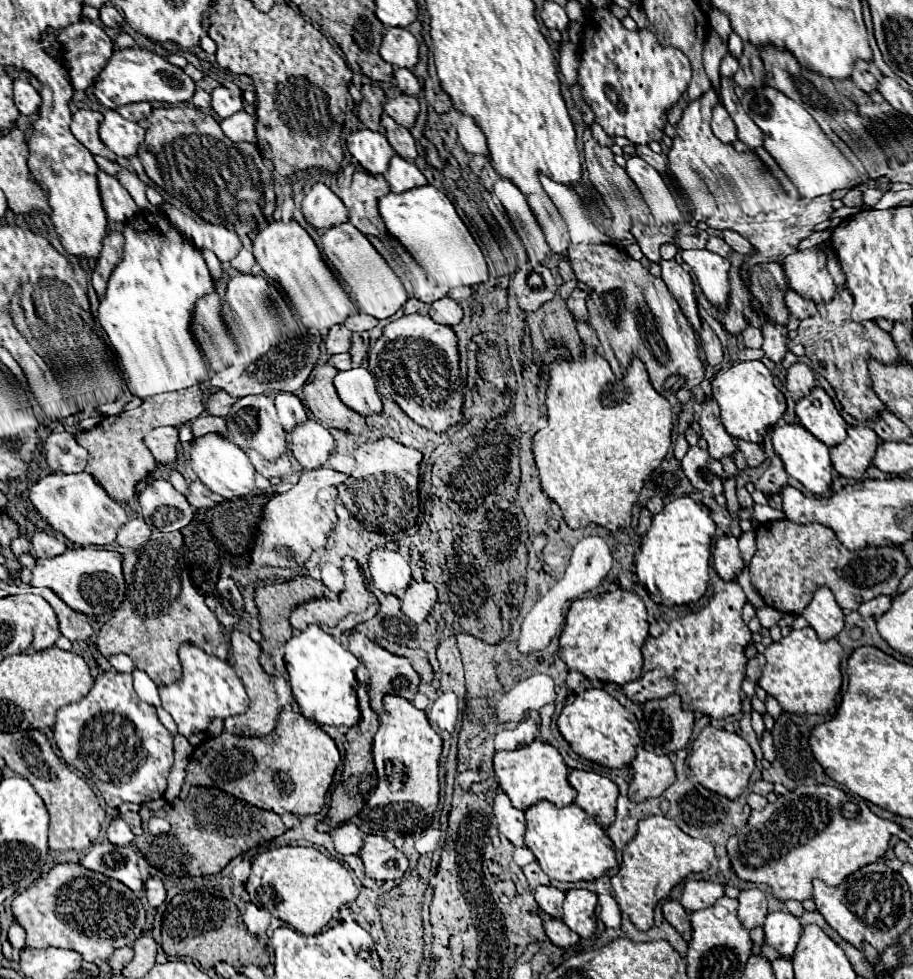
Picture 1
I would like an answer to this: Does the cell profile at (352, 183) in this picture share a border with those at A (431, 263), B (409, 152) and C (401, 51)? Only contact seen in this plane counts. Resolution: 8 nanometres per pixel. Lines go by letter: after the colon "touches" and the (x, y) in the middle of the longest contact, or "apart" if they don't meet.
A: touches (380, 215)
B: apart
C: apart

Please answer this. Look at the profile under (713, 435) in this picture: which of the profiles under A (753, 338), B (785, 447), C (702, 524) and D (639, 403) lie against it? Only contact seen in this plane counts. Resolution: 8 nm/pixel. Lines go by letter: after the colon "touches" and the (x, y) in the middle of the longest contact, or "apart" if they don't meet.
A: apart
B: apart
C: apart
D: apart

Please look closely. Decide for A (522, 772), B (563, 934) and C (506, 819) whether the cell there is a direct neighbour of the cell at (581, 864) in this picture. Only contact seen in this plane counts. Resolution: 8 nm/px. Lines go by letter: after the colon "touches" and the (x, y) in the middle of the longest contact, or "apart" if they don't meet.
A: touches (548, 801)
B: apart
C: touches (524, 828)

